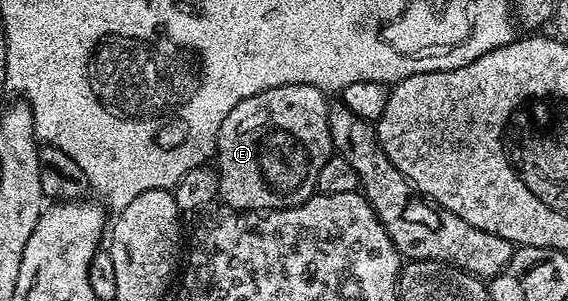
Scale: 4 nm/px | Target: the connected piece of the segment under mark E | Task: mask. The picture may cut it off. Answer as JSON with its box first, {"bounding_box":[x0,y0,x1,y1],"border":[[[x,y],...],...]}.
{"bounding_box":[215,86,317,212],"border":[[[275,86],[239,102],[239,106],[235,106],[231,114],[227,114],[217,139],[215,167],[221,187],[219,196],[228,207],[243,212],[294,208],[301,204],[301,198],[307,192],[313,192],[309,186],[317,186],[311,184],[311,172],[307,170],[307,164],[299,162],[299,158],[291,160],[285,148],[281,148],[287,136],[269,136],[269,124],[291,130],[305,126],[307,120],[313,118],[311,102],[303,102],[303,112],[299,112],[297,106],[289,108],[287,100],[289,90],[281,90],[281,86]]]}

